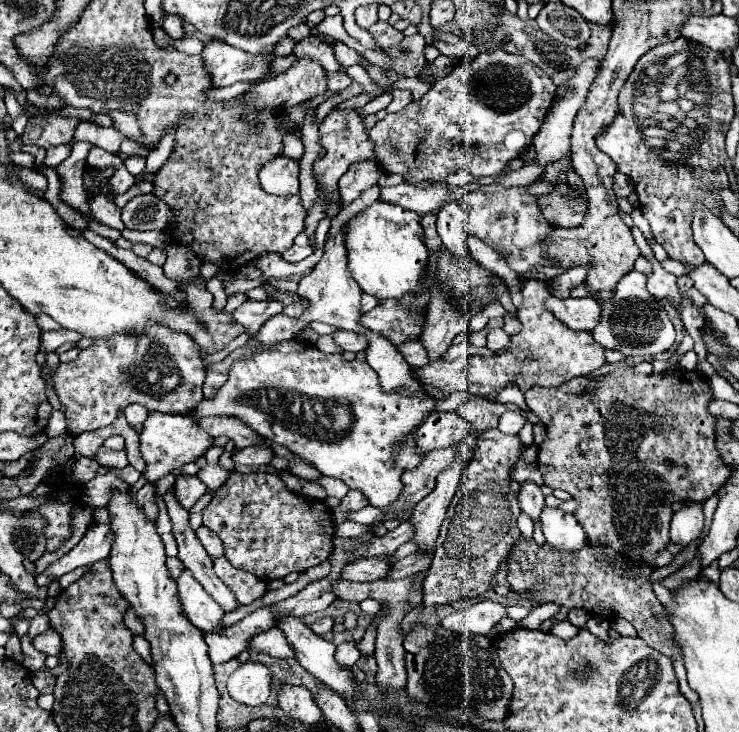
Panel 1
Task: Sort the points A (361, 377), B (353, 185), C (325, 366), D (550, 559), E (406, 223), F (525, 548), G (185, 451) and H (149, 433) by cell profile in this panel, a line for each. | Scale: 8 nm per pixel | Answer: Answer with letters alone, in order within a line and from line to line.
A C
B
D F
E
G H

